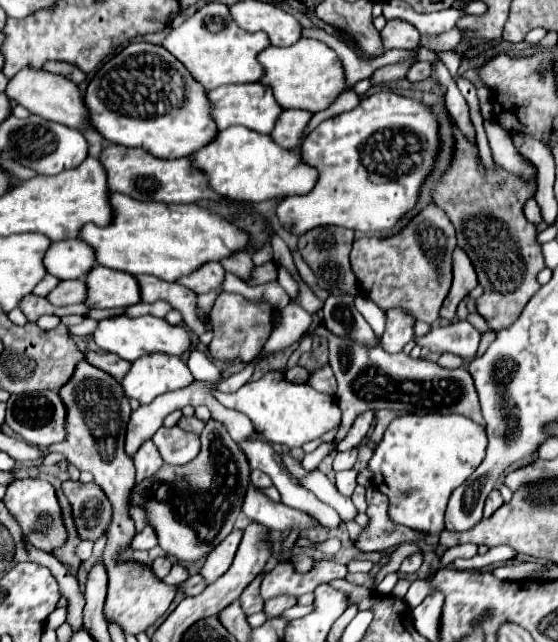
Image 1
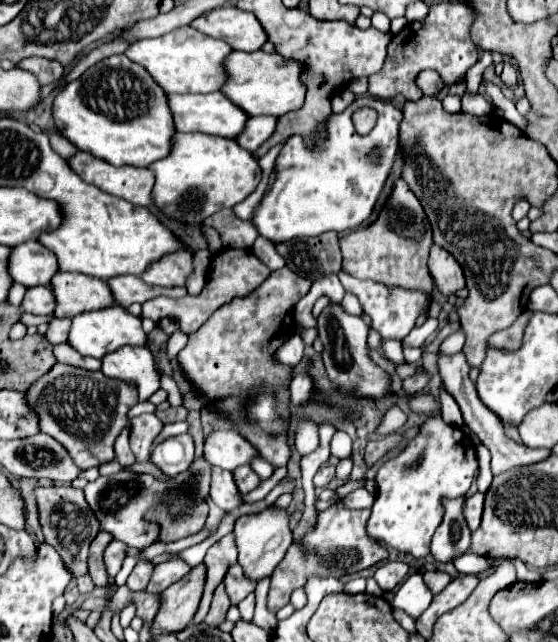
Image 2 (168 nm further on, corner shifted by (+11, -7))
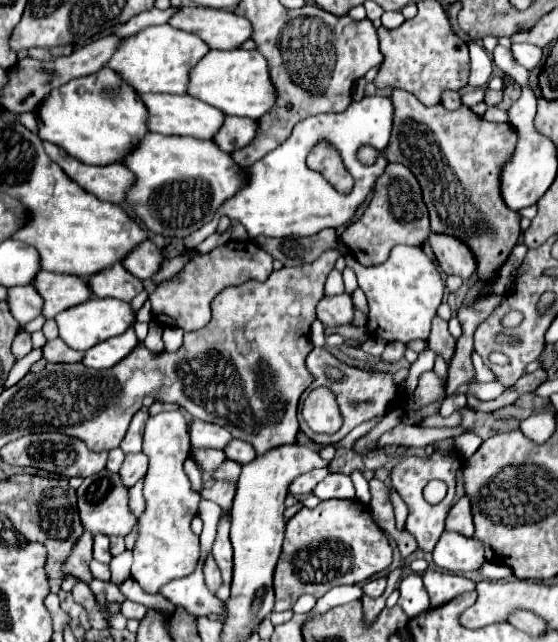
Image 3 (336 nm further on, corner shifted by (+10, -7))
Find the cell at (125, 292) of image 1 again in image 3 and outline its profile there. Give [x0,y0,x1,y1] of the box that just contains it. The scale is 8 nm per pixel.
[33,272,91,318]

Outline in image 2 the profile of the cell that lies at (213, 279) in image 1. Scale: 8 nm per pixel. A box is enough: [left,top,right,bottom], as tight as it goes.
[142,250,192,286]

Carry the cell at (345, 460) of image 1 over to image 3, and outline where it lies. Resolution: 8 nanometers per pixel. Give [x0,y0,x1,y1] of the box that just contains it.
[289,468,329,496]

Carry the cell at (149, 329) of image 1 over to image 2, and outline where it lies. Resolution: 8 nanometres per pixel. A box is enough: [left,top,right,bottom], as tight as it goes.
[68,304,146,358]

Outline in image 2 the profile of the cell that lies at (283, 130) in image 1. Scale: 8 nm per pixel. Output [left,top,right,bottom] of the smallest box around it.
[236,116,276,152]

